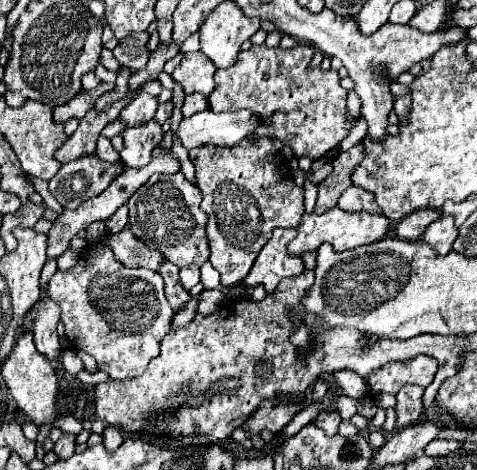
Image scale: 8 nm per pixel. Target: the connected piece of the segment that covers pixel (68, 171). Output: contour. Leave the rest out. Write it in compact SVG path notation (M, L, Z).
M98 156L78 158L58 170L50 180L50 192L66 210L74 210L88 198L106 190L122 170L122 164L110 164Z

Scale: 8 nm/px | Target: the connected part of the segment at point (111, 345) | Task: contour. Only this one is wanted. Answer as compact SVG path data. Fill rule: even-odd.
M102 241L88 246L79 255L80 257L86 253L84 264L76 264L68 272L56 272L48 282L48 292L62 310L60 320L66 326L66 338L70 340L70 344L94 356L98 368L108 372L110 378L126 380L140 376L146 370L148 362L158 354L160 340L170 332L170 320L174 310L170 308L164 296L164 280L158 272L150 270L150 274L146 274L144 268L138 270L126 268L120 262L116 262L112 251L107 249L110 248L104 246Z

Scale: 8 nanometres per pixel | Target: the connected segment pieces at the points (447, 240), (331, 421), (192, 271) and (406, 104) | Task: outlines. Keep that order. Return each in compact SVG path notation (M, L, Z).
M444 214L440 220L436 220L426 228L422 242L430 244L430 248L434 248L438 256L446 256L452 250L456 236L458 236L458 228L454 226L454 218Z
M332 410L332 412L320 412L318 414L318 418L314 420L314 424L318 426L318 428L322 428L328 436L334 436L336 432L338 432L338 424L340 424L340 414L336 412L336 410Z
M196 265L184 267L179 272L180 281L185 290L190 290L192 286L200 282L200 268Z
M402 96L402 98L396 98L396 100L394 100L394 112L398 114L398 118L400 118L402 122L408 120L410 106L412 106L412 98L410 98L410 96Z

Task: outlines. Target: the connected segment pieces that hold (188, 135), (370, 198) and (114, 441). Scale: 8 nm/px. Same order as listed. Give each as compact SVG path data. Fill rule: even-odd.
M206 108L180 122L178 138L188 150L202 144L236 146L240 140L252 136L260 126L262 120L246 110L214 112Z
M358 186L346 188L346 192L338 200L338 206L342 210L348 210L348 212L358 212L358 210L380 212L380 206L376 204L374 194L372 192L366 192L364 188L358 188Z
M106 426L102 438L104 438L104 446L106 446L108 450L116 450L116 448L122 444L122 440L124 440L122 430L120 430L120 428L114 428L114 426Z

